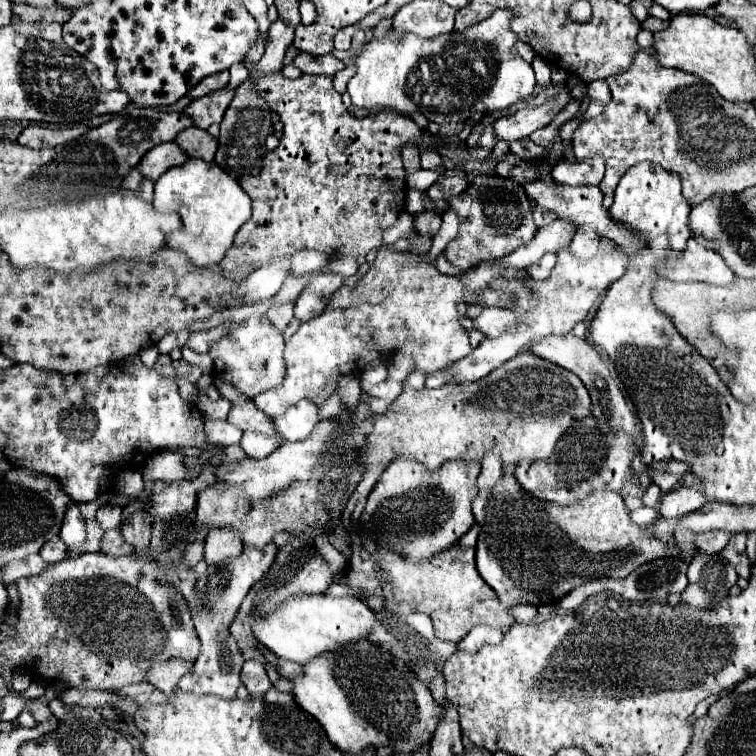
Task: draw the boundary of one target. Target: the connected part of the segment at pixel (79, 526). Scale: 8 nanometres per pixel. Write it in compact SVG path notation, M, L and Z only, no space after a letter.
M75 502L65 512L59 536L67 544L67 548L77 548L85 542L85 520L83 520L83 516L79 512L79 506Z

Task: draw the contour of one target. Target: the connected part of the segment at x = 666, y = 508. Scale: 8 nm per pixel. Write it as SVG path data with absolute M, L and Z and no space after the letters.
M681 486L677 490L663 494L659 512L663 518L679 518L689 512L701 510L705 504L709 504L709 500L707 500L707 496L703 496L703 492L699 488Z

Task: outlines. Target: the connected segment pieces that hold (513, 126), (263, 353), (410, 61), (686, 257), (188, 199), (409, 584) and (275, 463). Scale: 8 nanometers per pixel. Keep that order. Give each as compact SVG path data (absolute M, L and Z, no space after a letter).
M561 90L555 96L555 108L549 108L549 104L543 102L539 106L527 106L513 114L505 114L495 122L495 134L499 140L505 142L521 140L533 134L537 128L545 128L557 116L557 112L567 106L567 102L569 102L569 90Z
M257 316L253 322L235 324L231 332L227 332L209 348L209 356L213 358L217 370L215 376L233 384L241 394L249 398L281 384L285 376L283 352L285 352L283 332L275 328L265 316Z
M495 10L483 22L465 28L463 32L449 32L447 36L435 36L423 40L415 34L399 34L395 28L387 30L383 36L371 38L355 58L357 72L347 84L351 102L357 108L389 106L401 114L421 112L427 120L437 124L449 124L453 120L467 120L475 112L495 112L529 96L535 88L535 72L521 56L513 52L517 36L511 30L513 12Z
M695 238L687 242L687 248L677 256L675 266L671 266L669 272L673 272L673 280L679 282L709 282L717 286L731 284L735 278L723 258L697 244Z
M191 158L181 166L169 168L157 182L155 182L155 198L153 206L161 212L177 212L183 220L183 230L177 234L167 236L167 246L185 252L197 266L215 266L223 260L227 248L233 244L237 230L251 218L251 198L243 192L237 180L233 180L227 172L223 172L215 162L205 162Z
M473 524L471 530L465 536L461 536L461 540L457 544L435 554L431 560L425 560L425 562L411 562L405 556L399 556L395 552L387 552L383 548L379 548L377 552L367 552L361 546L361 542L349 542L353 554L351 554L351 568L347 572L347 586L361 590L367 598L369 596L381 596L385 600L395 600L395 602L403 602L403 600L415 602L415 608L419 612L425 612L433 620L435 636L441 640L459 642L477 624L489 624L489 626L503 630L503 628L507 628L507 606L499 602L493 588L487 586L485 580L477 572L477 566L475 566L477 536L479 536L479 524Z
M325 420L323 424L317 426L317 430L303 442L285 442L279 450L275 450L271 456L263 458L263 460L243 460L241 464L235 464L235 466L215 466L213 472L217 476L221 476L223 482L227 484L237 484L243 494L249 498L249 500L261 500L261 498L267 498L271 496L273 492L277 490L283 490L285 486L289 486L291 482L297 482L297 480L307 480L311 476L311 470L313 466L321 460L321 454L325 450L325 442L333 436L335 432L335 422L331 420Z

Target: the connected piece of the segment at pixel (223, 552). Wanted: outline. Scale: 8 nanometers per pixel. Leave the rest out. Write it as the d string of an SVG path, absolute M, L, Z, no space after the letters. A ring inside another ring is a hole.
M213 528L205 540L205 562L219 564L227 558L239 556L243 550L241 532L235 528Z

